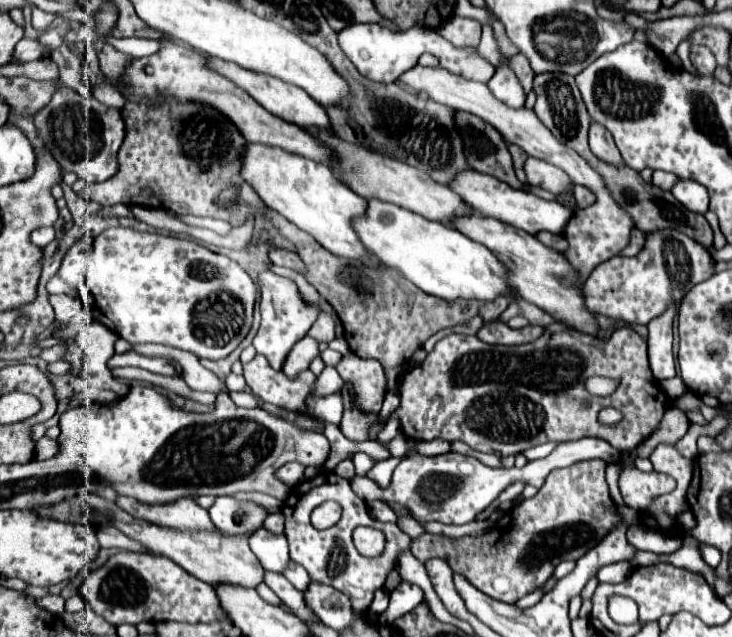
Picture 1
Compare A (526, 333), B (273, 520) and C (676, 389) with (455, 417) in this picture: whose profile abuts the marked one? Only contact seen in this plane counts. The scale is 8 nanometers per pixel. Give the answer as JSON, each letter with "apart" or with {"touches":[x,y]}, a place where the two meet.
{"A":{"touches":[509,345]},"B":"apart","C":{"touches":[664,392]}}

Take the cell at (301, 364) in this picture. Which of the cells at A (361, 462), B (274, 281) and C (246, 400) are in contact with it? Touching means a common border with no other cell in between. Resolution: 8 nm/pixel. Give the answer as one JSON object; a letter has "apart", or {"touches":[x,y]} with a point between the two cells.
{"A":"apart","B":{"touches":[289,352]},"C":"apart"}

